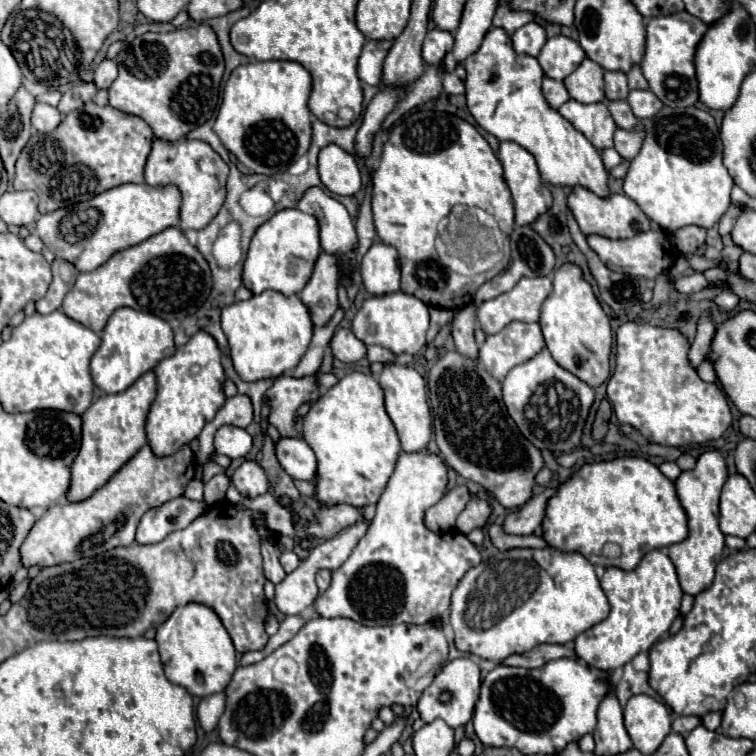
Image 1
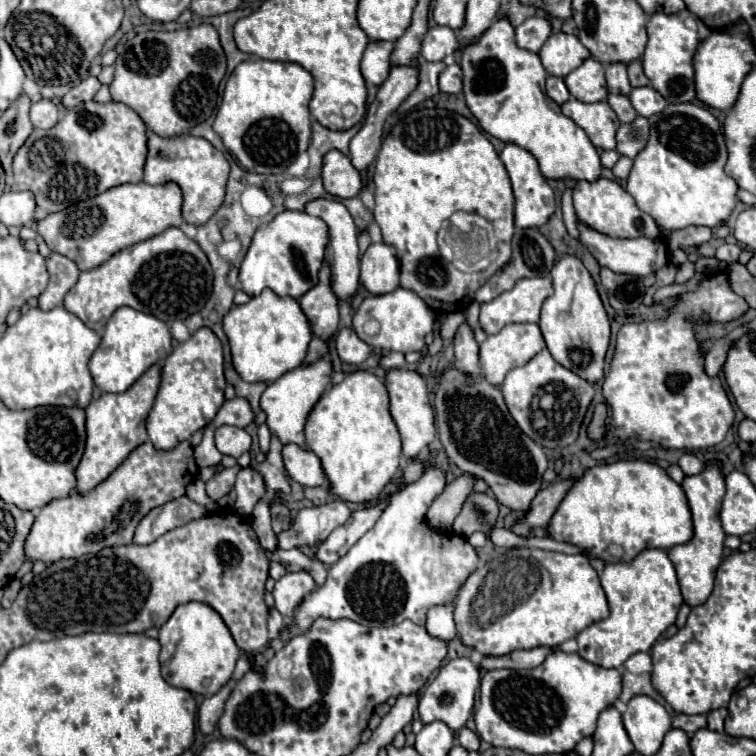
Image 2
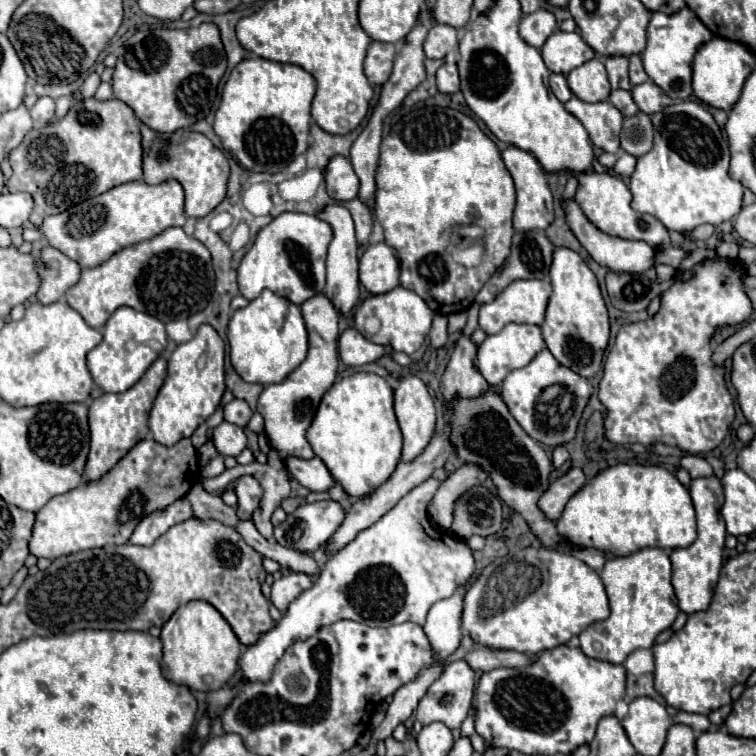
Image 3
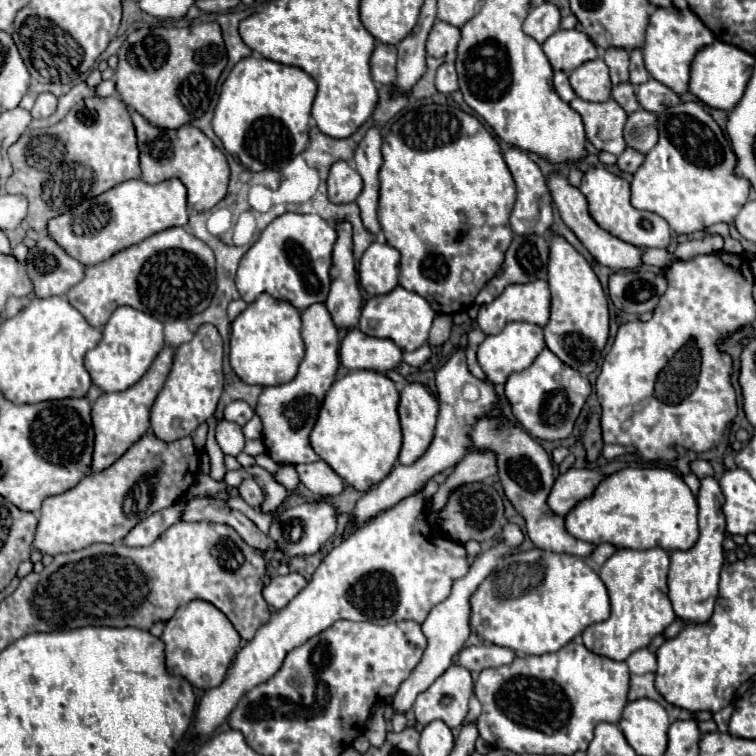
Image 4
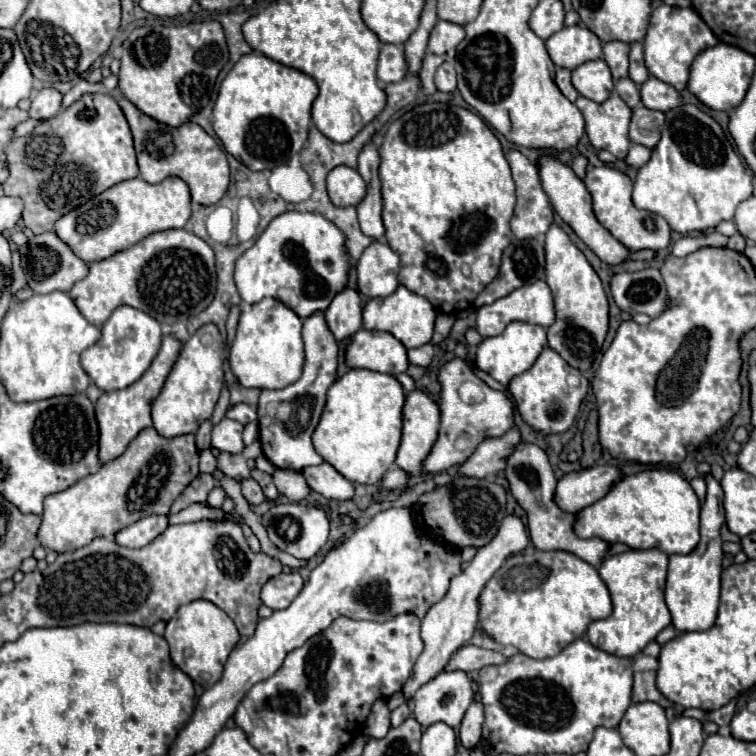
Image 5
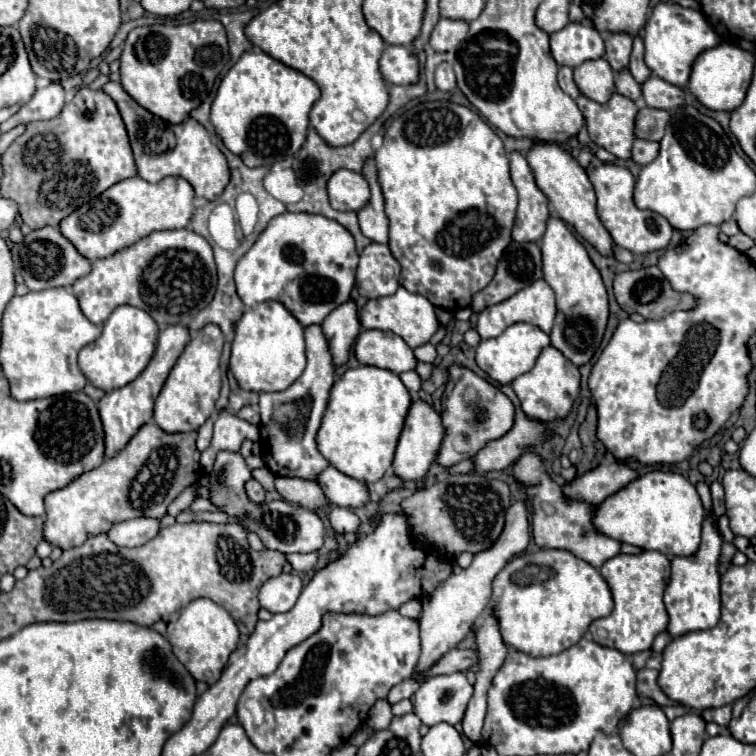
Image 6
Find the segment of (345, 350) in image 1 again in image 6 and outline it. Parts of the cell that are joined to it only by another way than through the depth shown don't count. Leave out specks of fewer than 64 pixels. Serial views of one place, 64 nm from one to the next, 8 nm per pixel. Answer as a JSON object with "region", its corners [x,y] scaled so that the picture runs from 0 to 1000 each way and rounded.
{"region":[[[479,437],[468,455],[468,468],[476,481],[511,487],[524,495],[548,489],[553,481],[545,460],[511,437]]]}

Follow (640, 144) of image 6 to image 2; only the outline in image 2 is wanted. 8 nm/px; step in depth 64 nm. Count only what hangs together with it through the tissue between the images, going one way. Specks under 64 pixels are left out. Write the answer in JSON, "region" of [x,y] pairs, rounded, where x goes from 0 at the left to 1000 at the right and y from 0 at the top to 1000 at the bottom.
{"region":[[[823,206],[817,214],[815,214],[815,220],[810,222],[810,230],[815,233],[815,235],[820,235],[820,238],[825,238],[825,235],[831,235],[831,230],[833,230],[833,225],[836,225],[836,212],[831,209],[831,206]]]}

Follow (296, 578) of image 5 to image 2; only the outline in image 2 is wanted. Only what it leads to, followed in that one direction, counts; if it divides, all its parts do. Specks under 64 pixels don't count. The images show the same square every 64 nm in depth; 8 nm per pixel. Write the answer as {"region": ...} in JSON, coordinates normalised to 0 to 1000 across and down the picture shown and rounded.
{"region":[[[381,757],[370,767],[365,767],[365,775],[360,780],[365,804],[373,815],[386,815],[392,799],[402,794],[407,783],[418,778],[418,770],[407,757]]]}

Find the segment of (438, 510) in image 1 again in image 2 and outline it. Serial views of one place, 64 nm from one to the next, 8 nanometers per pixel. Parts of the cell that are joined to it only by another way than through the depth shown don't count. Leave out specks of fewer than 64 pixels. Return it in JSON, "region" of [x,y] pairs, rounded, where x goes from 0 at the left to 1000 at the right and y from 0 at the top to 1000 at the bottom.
{"region":[[[608,627],[595,640],[590,640],[590,646],[585,648],[582,656],[577,656],[577,661],[569,667],[566,680],[563,680],[566,693],[577,704],[595,704],[598,701],[598,690],[606,683],[614,661],[624,651],[627,638],[630,638],[630,630]]]}

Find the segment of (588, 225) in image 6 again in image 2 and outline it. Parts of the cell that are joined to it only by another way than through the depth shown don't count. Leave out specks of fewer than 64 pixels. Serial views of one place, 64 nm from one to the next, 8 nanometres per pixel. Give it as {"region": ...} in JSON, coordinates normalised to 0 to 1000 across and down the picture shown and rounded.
{"region":[[[765,294],[767,304],[767,320],[778,328],[778,333],[791,344],[794,352],[807,354],[810,360],[820,362],[836,362],[836,365],[857,365],[865,362],[873,352],[884,349],[884,325],[878,317],[852,317],[852,315],[836,315],[836,317],[820,317],[807,315],[802,310],[788,307],[786,302]]]}

